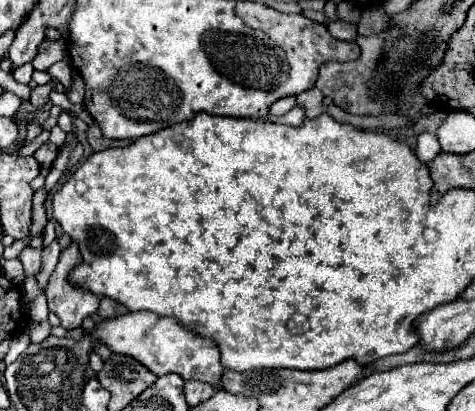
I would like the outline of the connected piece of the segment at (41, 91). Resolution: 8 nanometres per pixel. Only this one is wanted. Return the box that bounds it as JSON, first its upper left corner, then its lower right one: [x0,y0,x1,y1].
[29,79,58,107]

